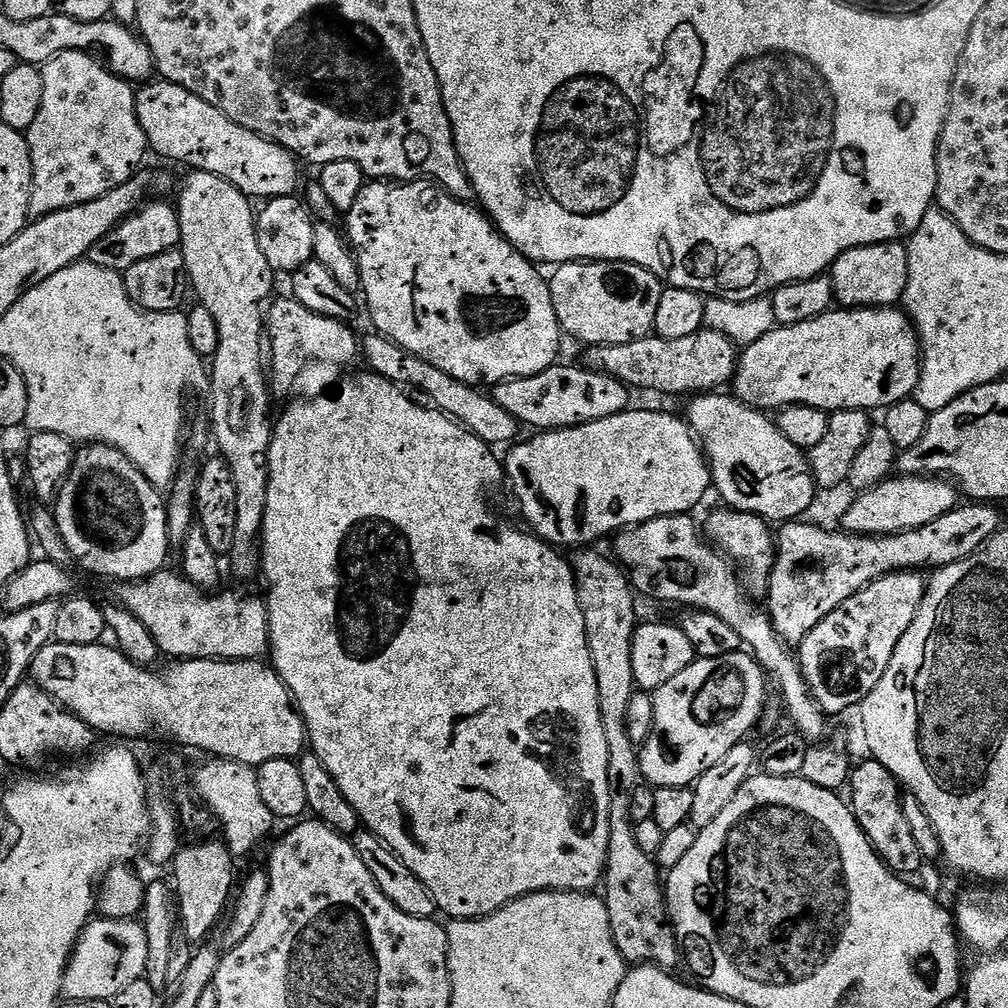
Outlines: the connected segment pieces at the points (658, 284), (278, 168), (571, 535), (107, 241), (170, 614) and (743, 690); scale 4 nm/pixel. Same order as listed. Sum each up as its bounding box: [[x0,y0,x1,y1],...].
[[548,260,665,345],[135,78,301,202],[506,412,713,550],[87,203,180,274],[115,570,270,660],[639,650,769,789]]

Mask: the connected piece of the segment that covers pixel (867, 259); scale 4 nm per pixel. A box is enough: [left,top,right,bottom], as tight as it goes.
[830,243,908,309]

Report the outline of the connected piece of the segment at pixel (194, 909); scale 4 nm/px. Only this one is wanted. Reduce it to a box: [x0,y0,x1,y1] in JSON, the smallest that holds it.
[170,838,237,946]

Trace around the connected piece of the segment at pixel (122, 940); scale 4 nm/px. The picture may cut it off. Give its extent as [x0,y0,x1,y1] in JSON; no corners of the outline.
[63,919,150,1000]

